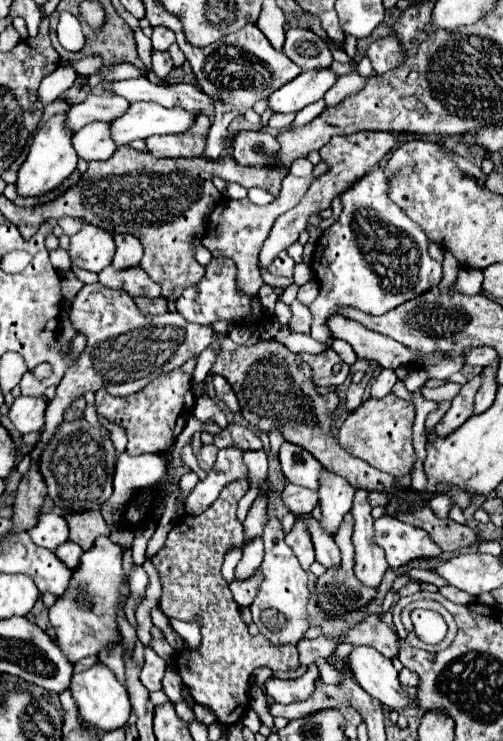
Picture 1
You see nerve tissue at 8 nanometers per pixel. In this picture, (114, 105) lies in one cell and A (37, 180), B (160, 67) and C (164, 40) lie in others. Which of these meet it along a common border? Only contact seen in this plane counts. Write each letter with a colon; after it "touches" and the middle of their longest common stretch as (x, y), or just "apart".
A: touches (65, 126)
B: apart
C: apart

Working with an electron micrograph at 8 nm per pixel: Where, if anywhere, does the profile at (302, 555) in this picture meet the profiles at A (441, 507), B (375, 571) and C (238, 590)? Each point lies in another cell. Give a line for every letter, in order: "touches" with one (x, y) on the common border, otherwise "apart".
A: apart
B: apart
C: apart

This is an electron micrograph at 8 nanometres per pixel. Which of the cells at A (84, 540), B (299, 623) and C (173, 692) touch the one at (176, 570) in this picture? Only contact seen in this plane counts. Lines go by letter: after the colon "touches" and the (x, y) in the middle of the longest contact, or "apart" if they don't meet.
A: apart
B: touches (273, 643)
C: touches (179, 674)

